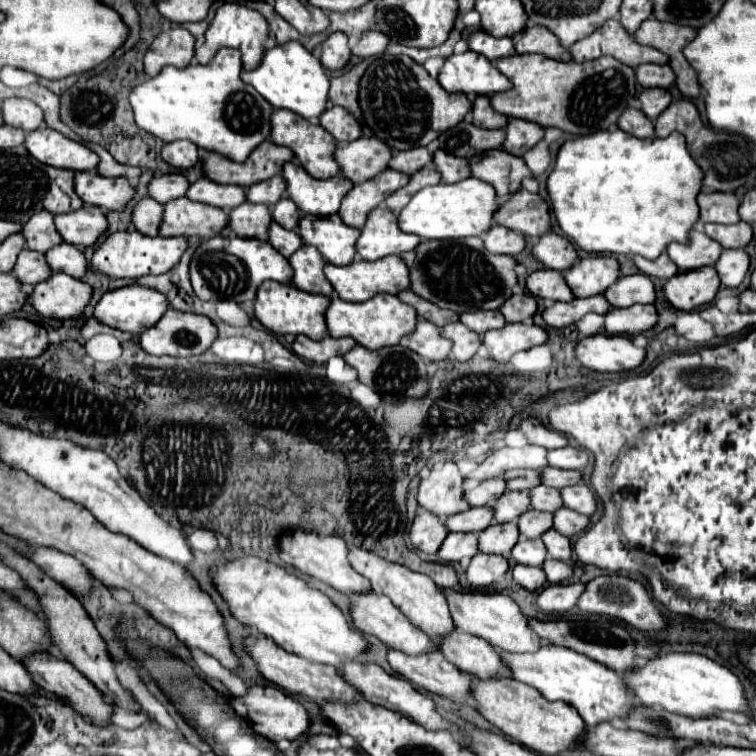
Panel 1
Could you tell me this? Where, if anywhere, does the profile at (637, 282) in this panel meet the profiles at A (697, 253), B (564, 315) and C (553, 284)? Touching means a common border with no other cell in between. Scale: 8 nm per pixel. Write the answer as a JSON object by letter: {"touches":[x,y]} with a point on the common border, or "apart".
{"A":"apart","B":{"touches":[606,300]},"C":"apart"}

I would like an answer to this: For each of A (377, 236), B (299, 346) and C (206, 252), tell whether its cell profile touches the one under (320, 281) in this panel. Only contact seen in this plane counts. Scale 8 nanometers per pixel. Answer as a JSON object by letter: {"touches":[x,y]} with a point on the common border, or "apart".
{"A":"apart","B":"apart","C":{"touches":[291,269]}}

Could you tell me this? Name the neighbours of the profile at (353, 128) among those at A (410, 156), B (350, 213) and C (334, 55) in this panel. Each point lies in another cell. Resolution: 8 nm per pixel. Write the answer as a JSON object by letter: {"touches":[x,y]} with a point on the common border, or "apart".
{"A":"apart","B":"apart","C":"apart"}

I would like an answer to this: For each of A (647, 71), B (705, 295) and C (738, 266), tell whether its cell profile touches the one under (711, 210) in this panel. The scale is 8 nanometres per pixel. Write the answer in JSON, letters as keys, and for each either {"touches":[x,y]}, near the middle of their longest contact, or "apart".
{"A":"apart","B":"apart","C":"apart"}

